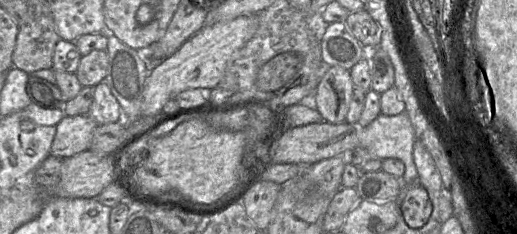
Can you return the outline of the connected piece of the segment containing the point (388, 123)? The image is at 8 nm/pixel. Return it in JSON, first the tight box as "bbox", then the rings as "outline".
{"bbox":[352,111,418,182],"outline":[[[405,111],[393,116],[379,114],[366,127],[357,126],[357,137],[358,147],[353,150],[352,156],[360,156],[365,161],[397,158],[405,166],[405,172],[399,179],[403,179],[404,182],[412,182],[418,178],[418,171],[413,160],[415,133]]]}

